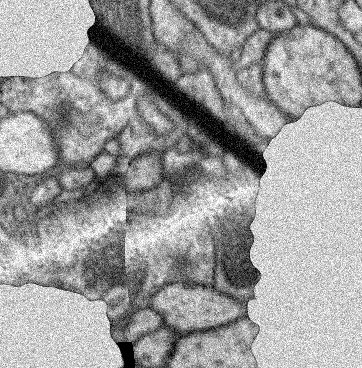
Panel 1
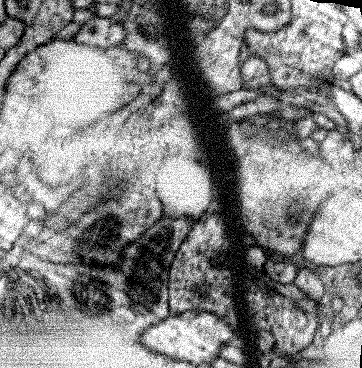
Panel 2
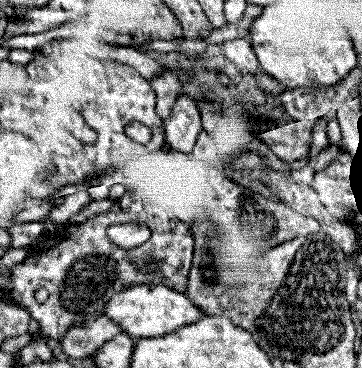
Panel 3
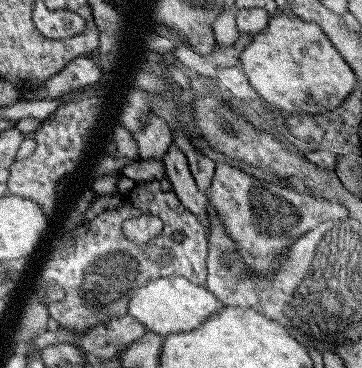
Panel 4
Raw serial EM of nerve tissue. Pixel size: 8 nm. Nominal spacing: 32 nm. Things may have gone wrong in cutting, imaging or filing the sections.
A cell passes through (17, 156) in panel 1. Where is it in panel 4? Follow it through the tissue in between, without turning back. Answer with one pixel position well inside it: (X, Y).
(13, 228)

